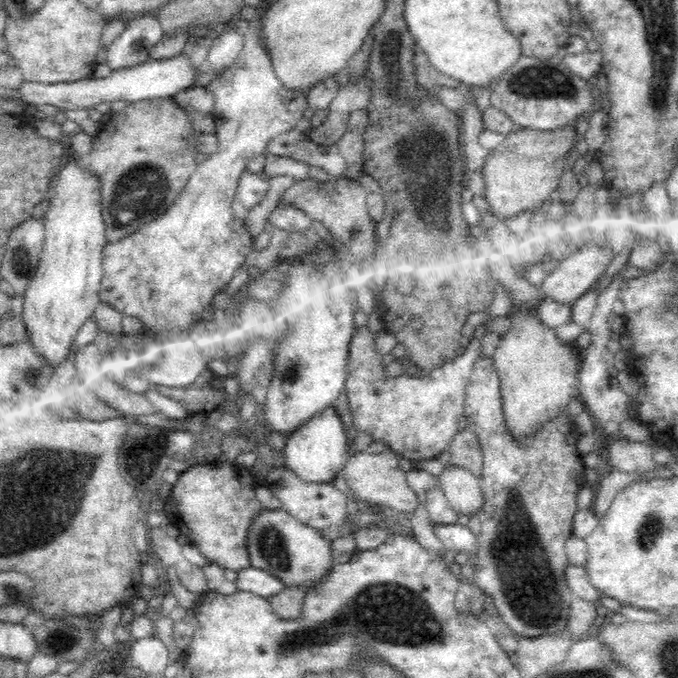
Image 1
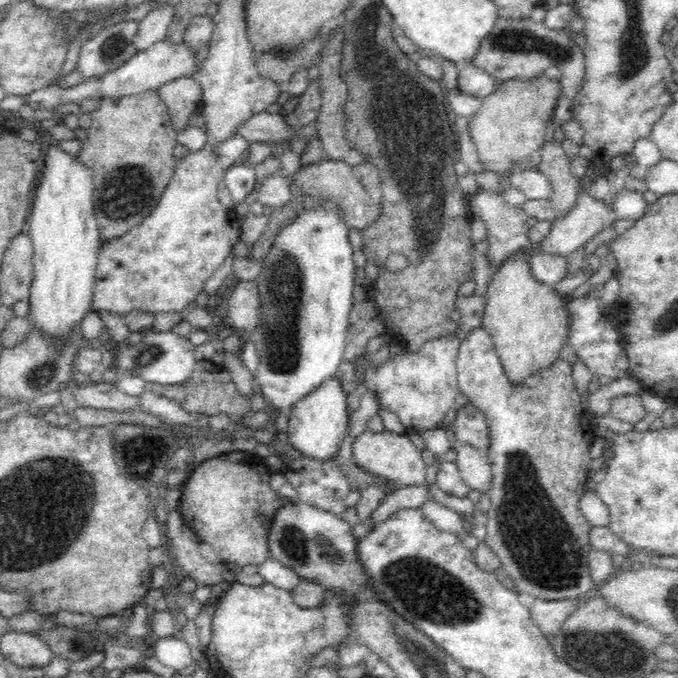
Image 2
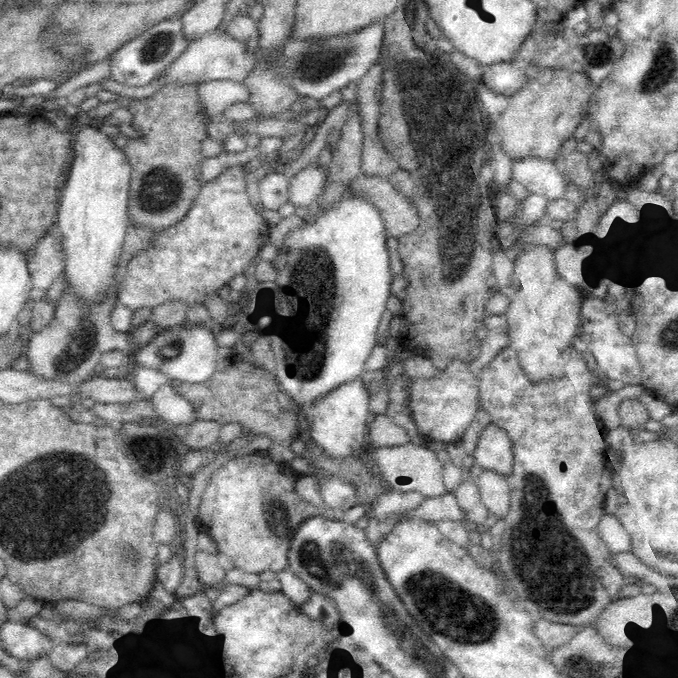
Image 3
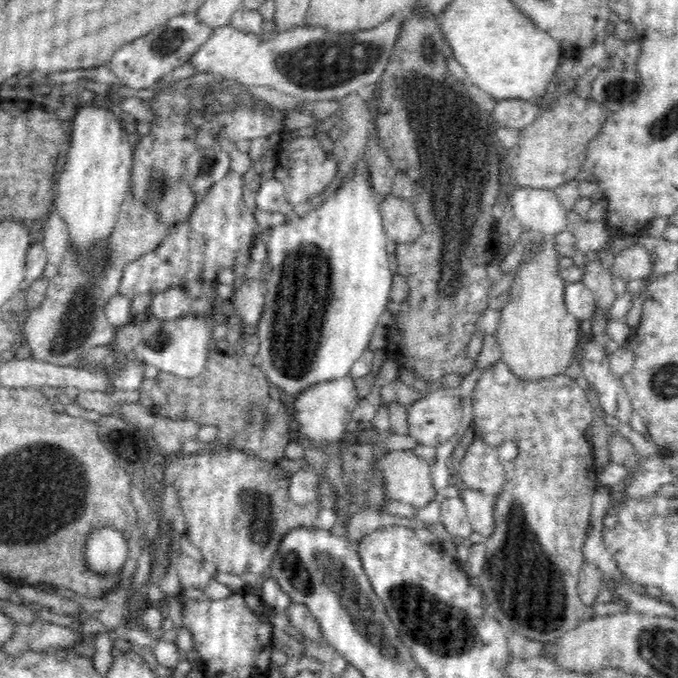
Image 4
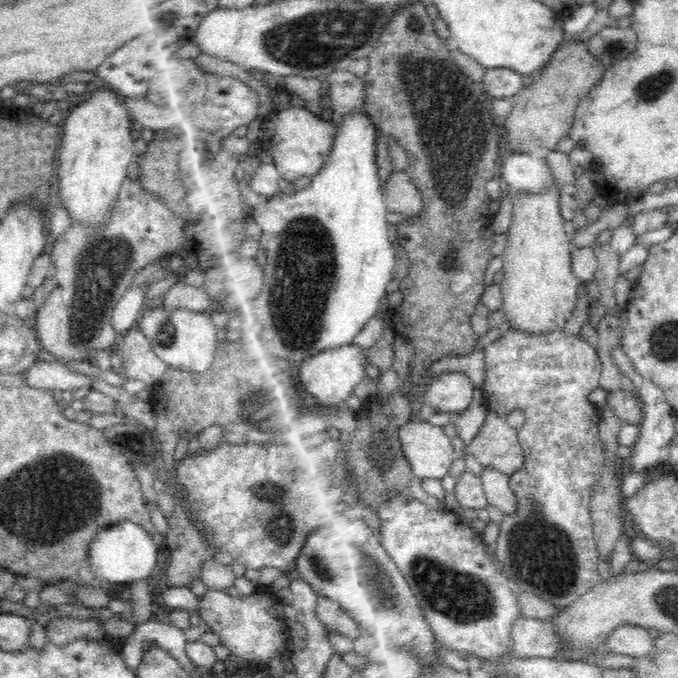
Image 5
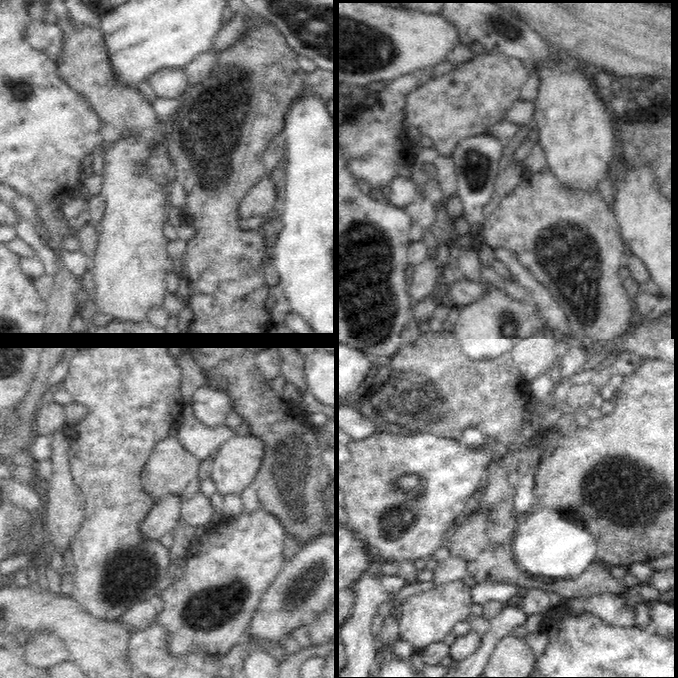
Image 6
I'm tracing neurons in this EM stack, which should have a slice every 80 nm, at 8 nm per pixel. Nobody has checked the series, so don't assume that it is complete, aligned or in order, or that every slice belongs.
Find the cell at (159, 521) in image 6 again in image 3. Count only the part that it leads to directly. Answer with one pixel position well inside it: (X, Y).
(495, 493)

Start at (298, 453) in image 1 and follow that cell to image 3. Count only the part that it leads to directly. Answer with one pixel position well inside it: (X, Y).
(338, 423)

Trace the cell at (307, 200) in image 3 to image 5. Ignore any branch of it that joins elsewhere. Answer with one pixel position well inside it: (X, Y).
(300, 143)

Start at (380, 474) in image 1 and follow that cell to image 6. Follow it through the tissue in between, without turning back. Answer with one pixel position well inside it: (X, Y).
(237, 462)

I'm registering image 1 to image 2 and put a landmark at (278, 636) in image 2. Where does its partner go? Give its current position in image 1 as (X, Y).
(256, 647)

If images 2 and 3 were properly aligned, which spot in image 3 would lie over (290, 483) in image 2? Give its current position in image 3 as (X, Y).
(306, 491)

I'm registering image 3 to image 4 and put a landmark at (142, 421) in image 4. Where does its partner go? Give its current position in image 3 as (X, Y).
(157, 425)

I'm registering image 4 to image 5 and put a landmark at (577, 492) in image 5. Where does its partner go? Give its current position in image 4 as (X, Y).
(564, 527)

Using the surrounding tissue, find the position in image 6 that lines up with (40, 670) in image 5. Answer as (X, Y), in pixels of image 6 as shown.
(634, 662)

